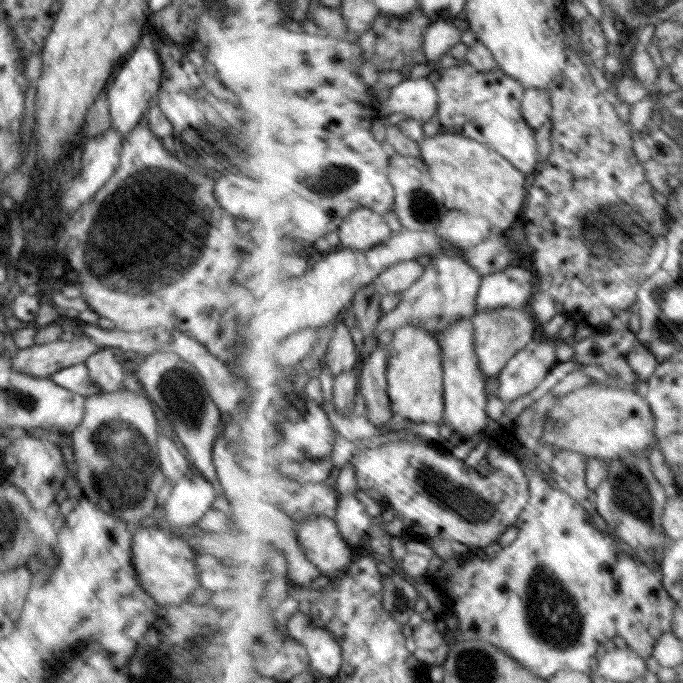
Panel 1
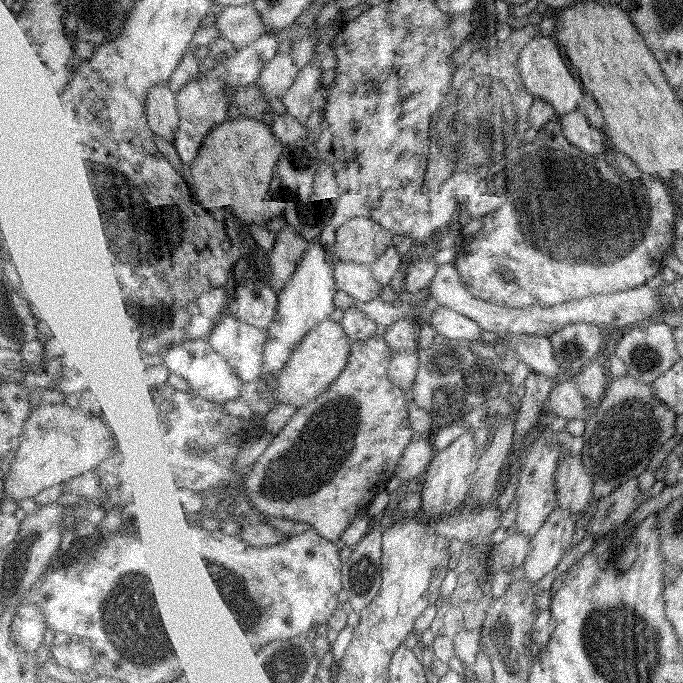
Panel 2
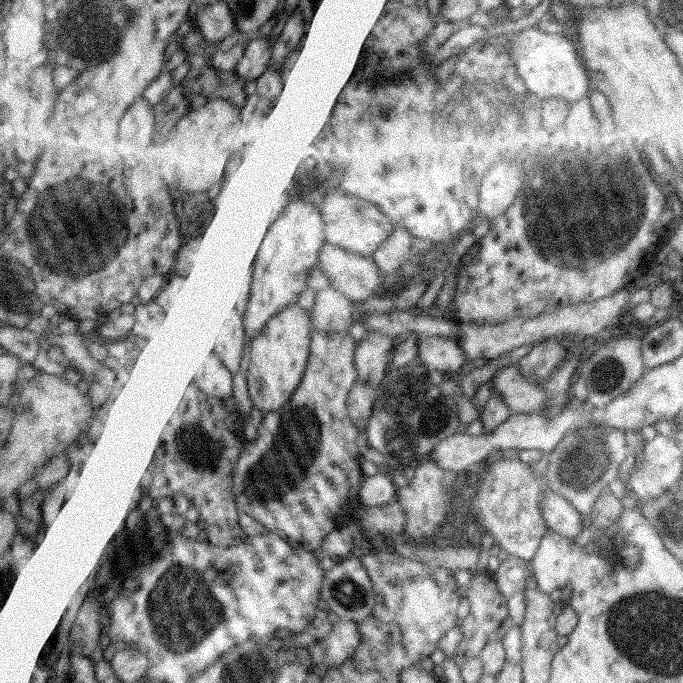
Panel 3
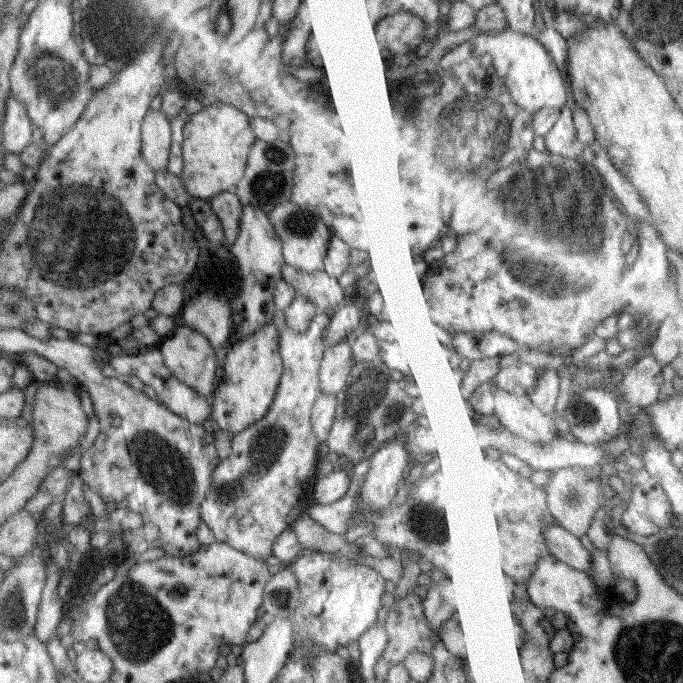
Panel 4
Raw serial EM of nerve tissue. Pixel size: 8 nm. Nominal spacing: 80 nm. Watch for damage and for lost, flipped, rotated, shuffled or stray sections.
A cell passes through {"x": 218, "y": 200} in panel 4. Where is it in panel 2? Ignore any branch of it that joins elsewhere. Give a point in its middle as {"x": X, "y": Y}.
{"x": 292, "y": 245}

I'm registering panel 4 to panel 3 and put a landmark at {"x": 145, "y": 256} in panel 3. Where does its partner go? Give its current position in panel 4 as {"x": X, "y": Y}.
{"x": 155, "y": 268}

